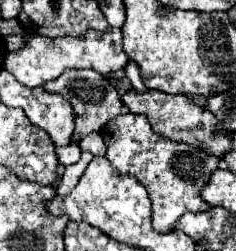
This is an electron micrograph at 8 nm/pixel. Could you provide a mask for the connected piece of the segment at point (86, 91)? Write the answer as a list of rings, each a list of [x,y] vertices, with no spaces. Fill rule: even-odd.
[[[67,70],[59,78],[43,84],[47,92],[59,92],[63,98],[69,100],[69,104],[75,110],[75,140],[81,140],[89,132],[99,132],[111,118],[129,112],[129,108],[121,102],[117,96],[117,90],[109,84],[105,76],[93,70]]]

